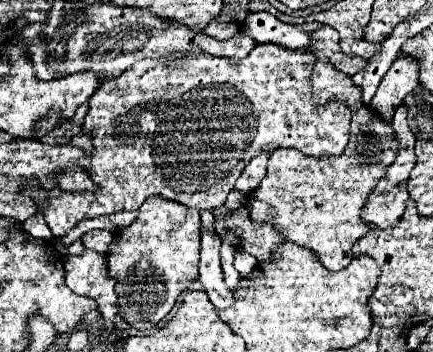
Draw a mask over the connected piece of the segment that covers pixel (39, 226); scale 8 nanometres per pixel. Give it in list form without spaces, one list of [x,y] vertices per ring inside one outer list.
[[[34,216],[34,218],[26,220],[26,222],[22,224],[22,228],[24,228],[30,236],[34,236],[34,238],[42,238],[42,240],[52,240],[52,238],[54,238],[52,232],[50,232],[50,228],[46,228],[46,222],[42,220],[42,216]]]

